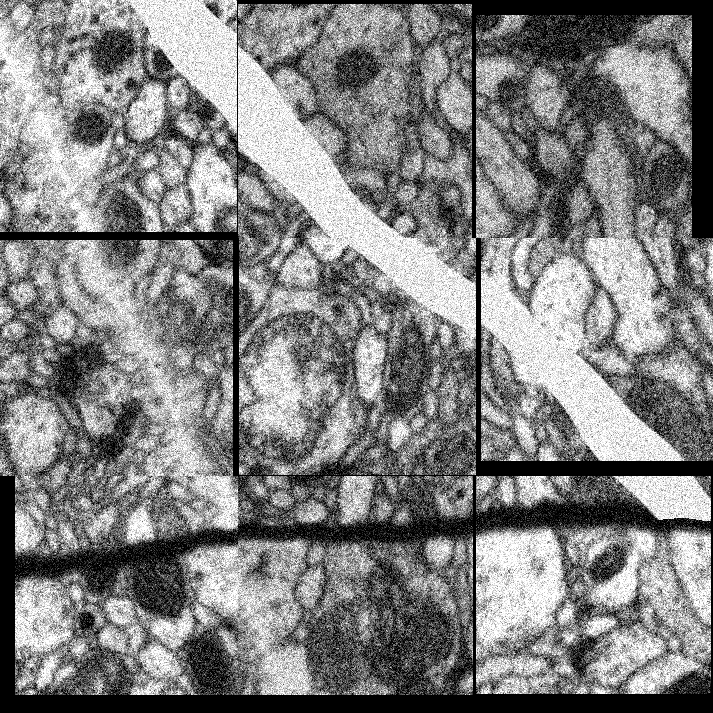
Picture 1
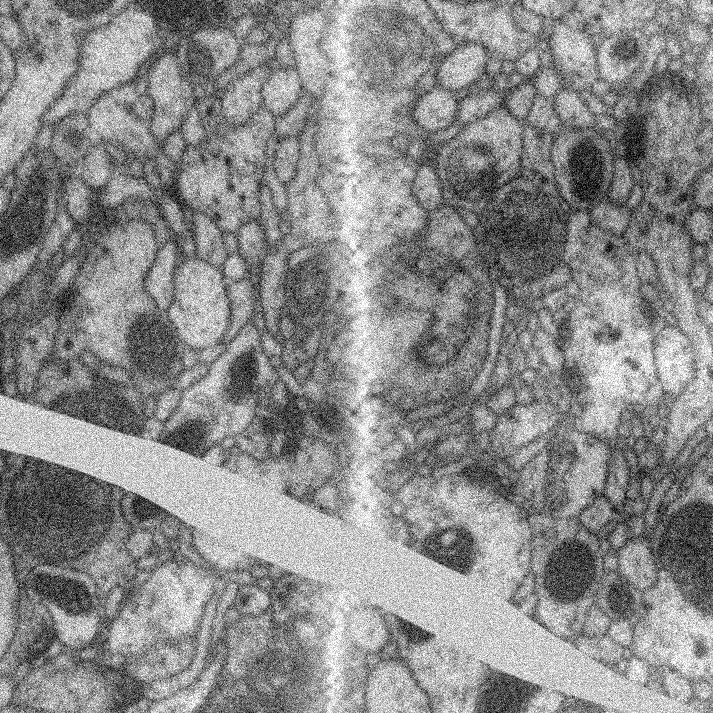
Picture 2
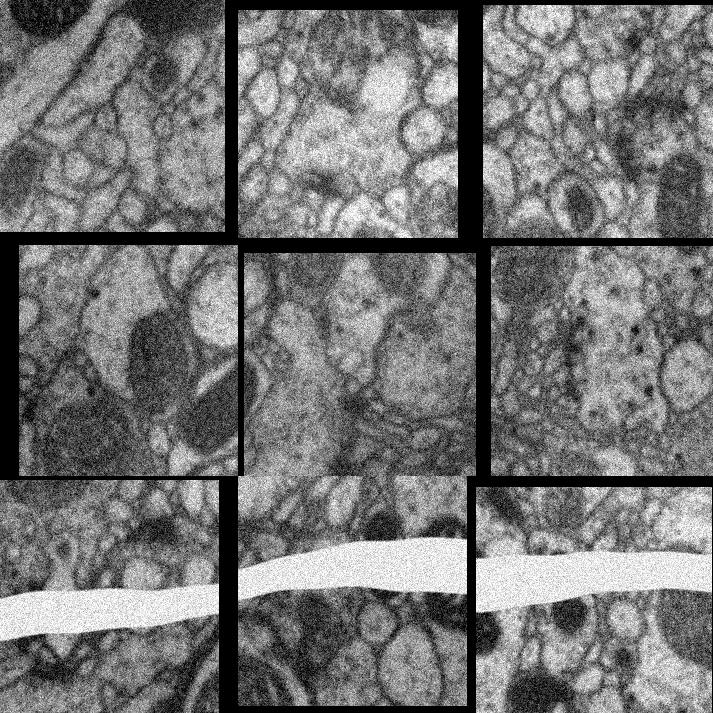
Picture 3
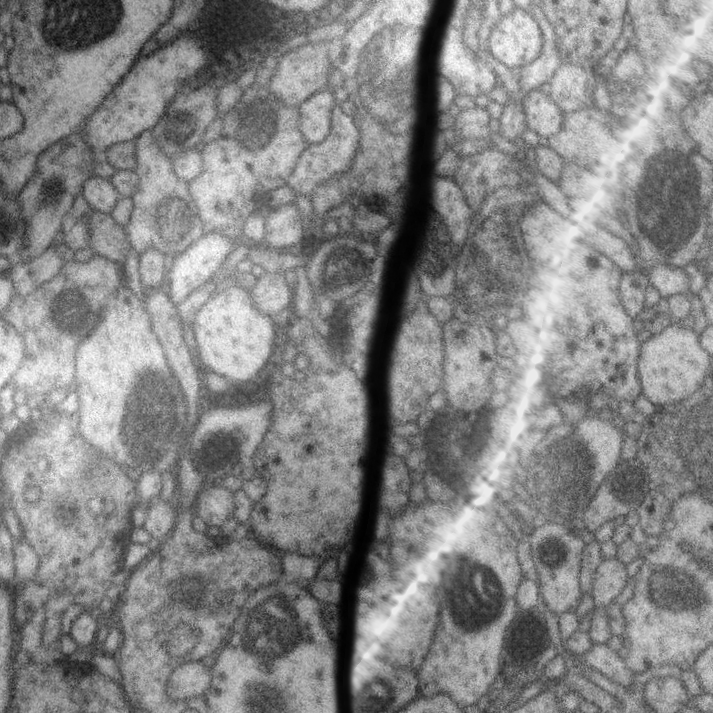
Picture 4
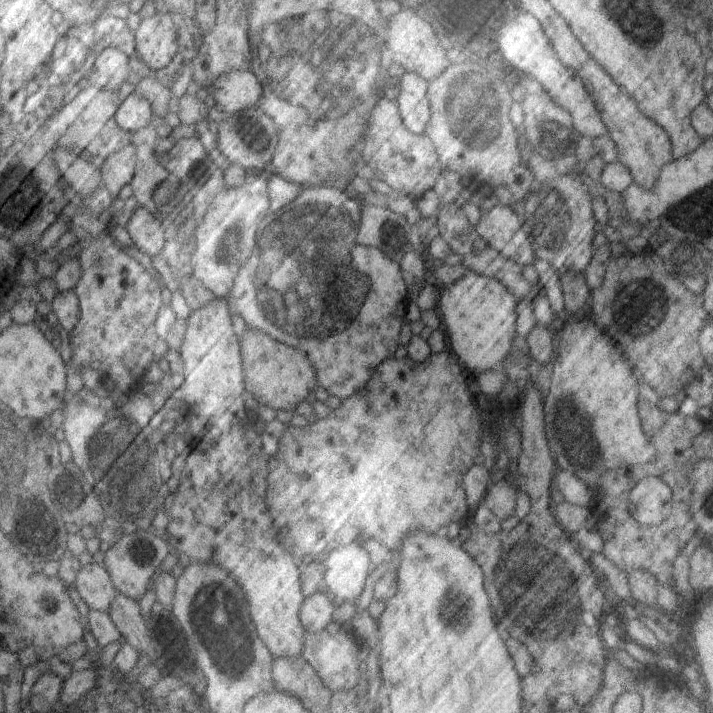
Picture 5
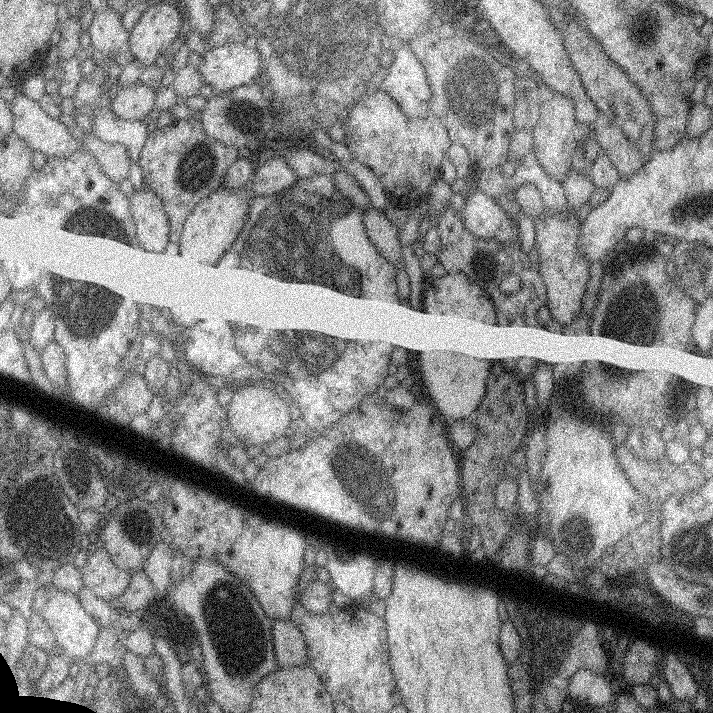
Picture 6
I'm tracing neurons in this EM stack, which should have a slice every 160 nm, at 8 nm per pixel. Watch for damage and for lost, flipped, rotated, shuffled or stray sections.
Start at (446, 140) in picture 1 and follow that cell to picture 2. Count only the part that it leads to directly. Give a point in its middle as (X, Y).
(287, 156)

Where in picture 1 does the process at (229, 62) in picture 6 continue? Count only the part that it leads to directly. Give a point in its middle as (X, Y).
(294, 97)

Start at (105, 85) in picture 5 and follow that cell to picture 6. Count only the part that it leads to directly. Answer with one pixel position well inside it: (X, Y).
(107, 33)

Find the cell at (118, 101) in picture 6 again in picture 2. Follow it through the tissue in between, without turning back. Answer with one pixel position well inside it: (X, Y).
(570, 48)

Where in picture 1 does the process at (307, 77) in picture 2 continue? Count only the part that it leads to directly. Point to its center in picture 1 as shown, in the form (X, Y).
(424, 24)

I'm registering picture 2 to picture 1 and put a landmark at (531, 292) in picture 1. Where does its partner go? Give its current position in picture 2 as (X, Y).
(214, 288)

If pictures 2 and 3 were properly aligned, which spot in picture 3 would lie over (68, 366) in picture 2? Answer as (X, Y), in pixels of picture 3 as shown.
(74, 364)

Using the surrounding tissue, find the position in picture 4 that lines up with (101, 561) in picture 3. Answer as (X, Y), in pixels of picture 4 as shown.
(129, 589)

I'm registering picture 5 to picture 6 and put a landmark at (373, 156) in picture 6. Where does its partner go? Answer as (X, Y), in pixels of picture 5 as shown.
(372, 171)

